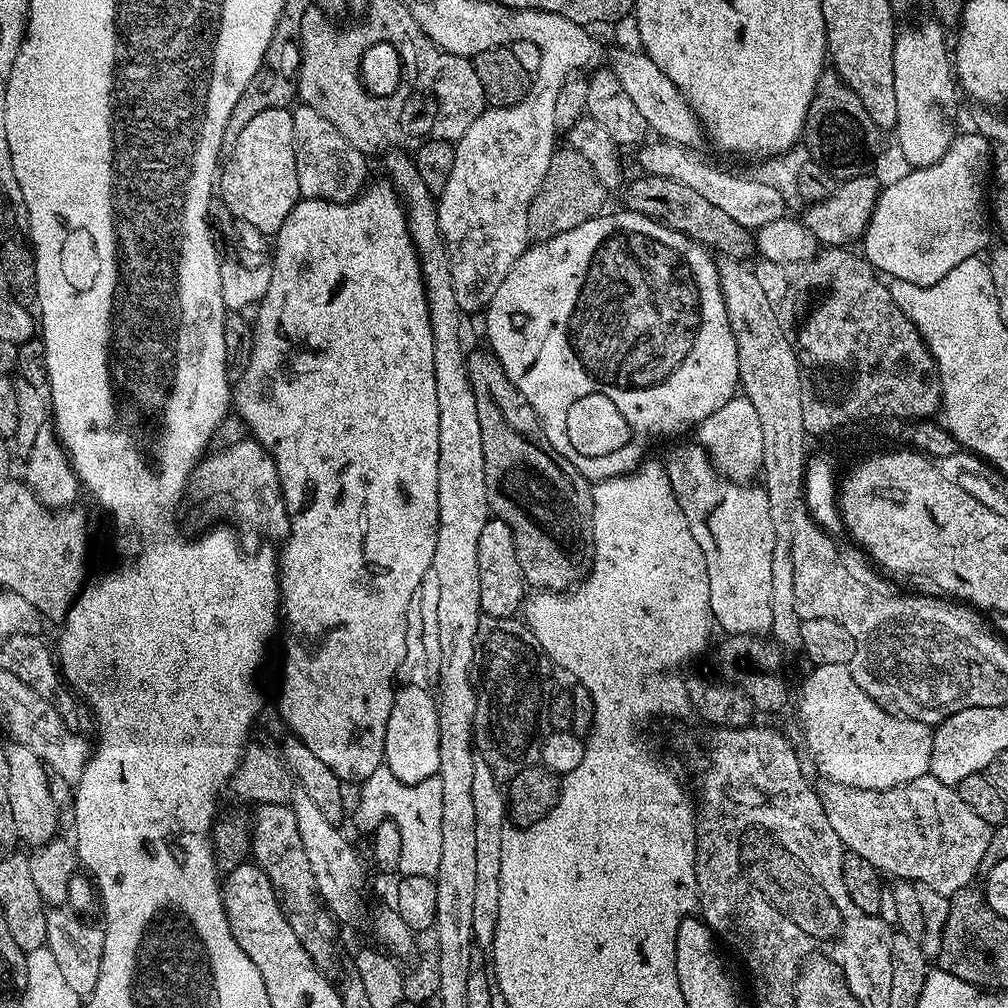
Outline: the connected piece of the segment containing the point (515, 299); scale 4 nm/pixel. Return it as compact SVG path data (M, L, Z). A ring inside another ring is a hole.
M631 210L623 211L609 211L607 214L590 218L590 222L582 222L582 226L574 226L574 230L566 234L558 234L549 240L533 243L520 255L510 274L502 278L502 286L498 286L494 298L490 298L482 316L484 328L488 331L487 347L495 353L502 370L506 370L506 378L510 378L510 382L534 410L550 446L554 446L554 450L558 450L558 454L569 460L590 482L627 476L629 472L637 471L645 459L644 448L636 444L637 442L629 442L626 446L605 451L603 454L584 452L576 445L573 429L566 422L566 414L570 406L578 402L578 398L586 398L586 394L606 394L606 398L610 398L610 402L614 402L614 406L622 410L622 418L626 418L629 428L637 437L680 436L683 432L691 433L702 421L710 418L714 410L726 406L726 402L730 402L730 398L737 395L740 388L738 342L734 340L734 330L726 312L726 302L720 289L720 269L717 261L712 261L713 253L698 241L676 232L673 228L667 228L665 224L651 220L649 216Z

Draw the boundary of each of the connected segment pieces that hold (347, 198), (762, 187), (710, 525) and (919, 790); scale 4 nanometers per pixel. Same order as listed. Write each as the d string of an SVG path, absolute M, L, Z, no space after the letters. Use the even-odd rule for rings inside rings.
M308 104L291 109L294 118L294 142L296 143L296 169L298 190L305 200L329 200L335 204L348 204L364 191L369 183L369 157L360 152L318 110L310 110Z
M648 142L639 149L641 173L649 176L670 178L676 183L690 186L696 193L702 194L712 205L718 206L734 218L739 226L755 230L766 226L768 222L785 219L784 196L772 184L764 180L751 180L748 176L735 176L732 172L723 172L715 168L708 160L699 156L699 151L684 148L681 144L667 142Z
M703 447L688 448L676 461L670 464L670 475L672 478L672 490L682 501L684 517L690 526L690 534L694 534L694 542L702 546L702 558L706 558L706 574L710 578L710 610L712 611L713 621L720 624L725 629L725 633L733 636L764 636L772 631L772 603L770 602L770 593L772 583L774 583L774 574L770 571L770 566L774 562L774 546L776 545L776 535L774 534L774 522L770 518L770 502L766 498L763 487L753 485L748 482L737 482L721 474L716 465L712 463L712 457L708 455Z
M931 774L881 792L851 788L829 779L823 783L818 788L820 801L824 804L826 818L830 818L830 826L834 826L834 834L838 834L847 851L862 854L862 858L882 874L888 875L889 872L892 878L913 881L947 897L975 881L972 879L982 869L982 858L986 858L986 846L990 846L994 828L982 822L982 818L958 798L953 785L938 782L938 778Z

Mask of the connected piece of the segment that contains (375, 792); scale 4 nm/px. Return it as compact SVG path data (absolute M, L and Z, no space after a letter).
M382 766L361 781L359 788L354 808L355 824L374 832L393 820L400 838L399 871L405 876L435 877L438 858L442 858L442 782L439 775L417 784L403 784L394 778L388 767Z

